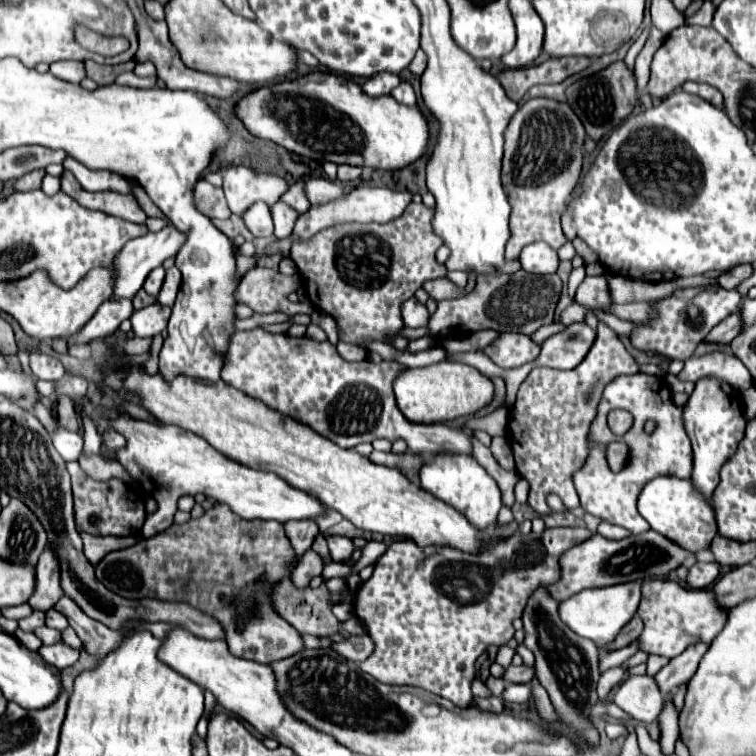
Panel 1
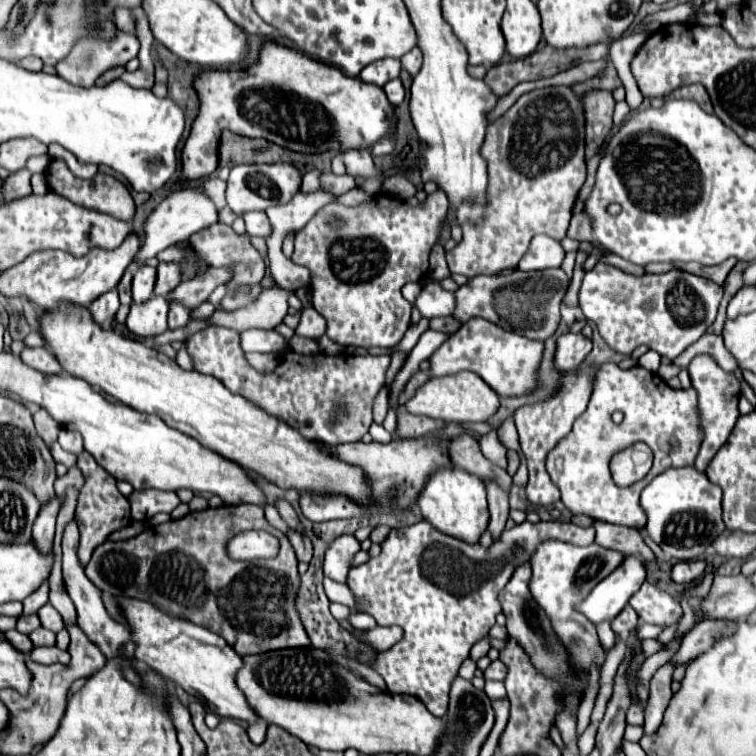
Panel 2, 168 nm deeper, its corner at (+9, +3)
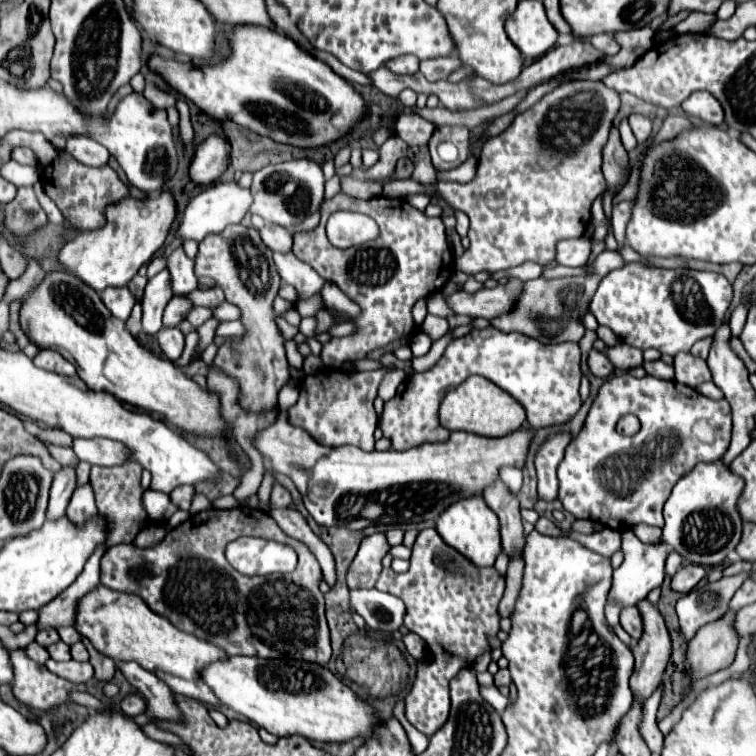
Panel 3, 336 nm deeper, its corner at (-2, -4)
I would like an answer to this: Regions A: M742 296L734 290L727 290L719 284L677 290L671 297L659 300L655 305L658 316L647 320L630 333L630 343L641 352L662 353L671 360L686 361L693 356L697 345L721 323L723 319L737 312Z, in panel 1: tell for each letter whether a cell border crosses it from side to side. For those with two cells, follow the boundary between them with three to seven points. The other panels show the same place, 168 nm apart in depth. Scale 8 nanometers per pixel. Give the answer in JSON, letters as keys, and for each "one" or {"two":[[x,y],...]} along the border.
{"A":"one"}

